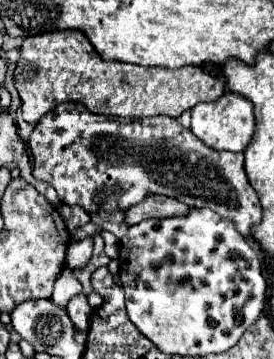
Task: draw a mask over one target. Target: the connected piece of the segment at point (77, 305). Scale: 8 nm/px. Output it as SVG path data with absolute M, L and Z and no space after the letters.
M83 293L75 295L69 303L67 303L67 313L71 317L71 321L75 323L75 327L83 333L87 333L89 329L89 317L91 317L91 307L87 303L87 297Z

